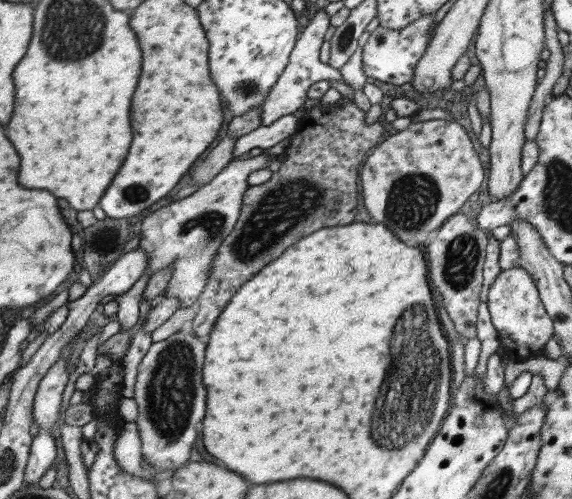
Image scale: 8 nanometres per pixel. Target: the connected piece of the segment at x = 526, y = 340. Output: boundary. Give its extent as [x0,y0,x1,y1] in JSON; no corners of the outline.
[486,266,554,359]

